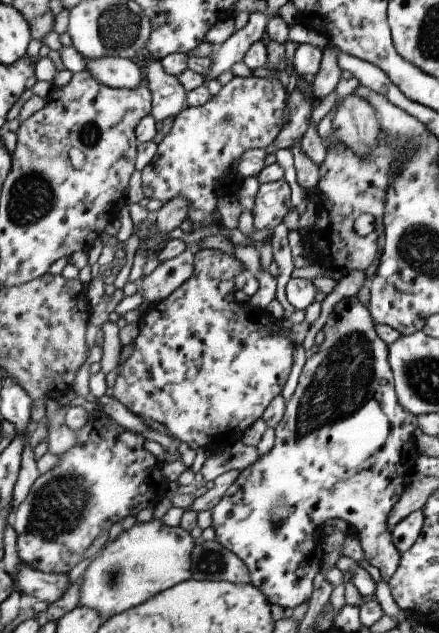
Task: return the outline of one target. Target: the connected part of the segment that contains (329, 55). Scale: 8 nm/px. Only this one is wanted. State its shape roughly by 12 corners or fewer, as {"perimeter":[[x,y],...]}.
{"perimeter":[[331,43],[321,52],[310,89],[317,101],[340,79],[340,51]]}

